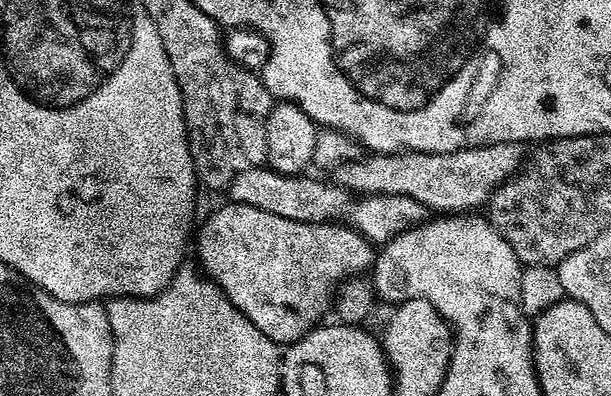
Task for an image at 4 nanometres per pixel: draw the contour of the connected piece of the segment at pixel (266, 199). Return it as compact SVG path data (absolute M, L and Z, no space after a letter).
M244 167L233 172L232 181L226 190L227 200L233 205L249 205L258 207L262 211L270 211L270 215L282 215L282 219L294 219L295 221L308 221L312 225L327 222L335 213L343 214L351 206L354 197L343 185L336 184L335 180L318 181L309 175L289 175L276 173L270 167Z

